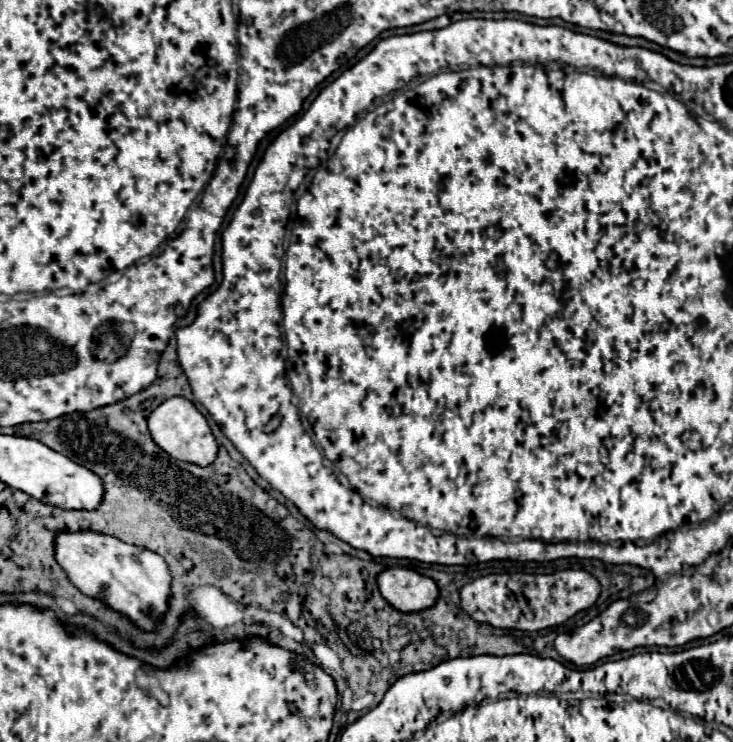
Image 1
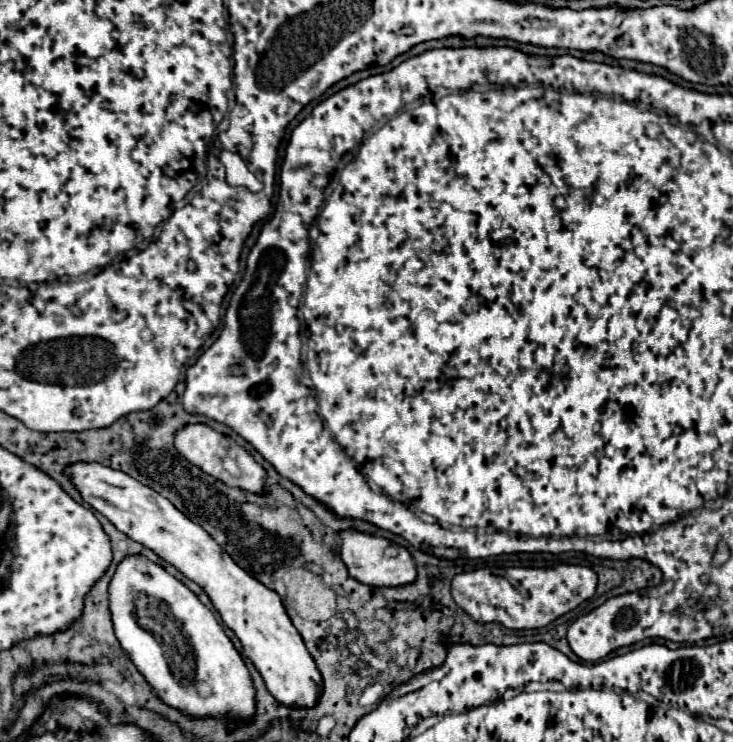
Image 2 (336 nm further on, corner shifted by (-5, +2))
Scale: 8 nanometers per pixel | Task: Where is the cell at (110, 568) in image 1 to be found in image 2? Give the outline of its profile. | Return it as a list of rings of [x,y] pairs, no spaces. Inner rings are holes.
[[[127,555],[109,581],[109,611],[115,635],[139,673],[155,689],[159,699],[193,717],[251,717],[255,711],[255,689],[249,671],[225,635],[213,613],[179,579],[145,555]]]

